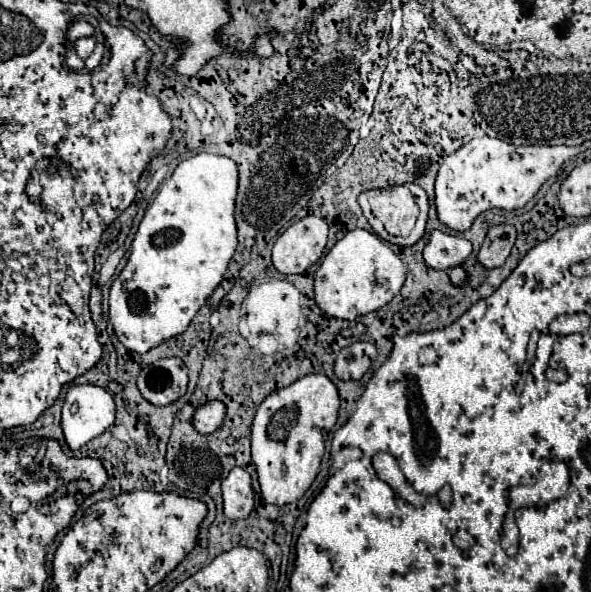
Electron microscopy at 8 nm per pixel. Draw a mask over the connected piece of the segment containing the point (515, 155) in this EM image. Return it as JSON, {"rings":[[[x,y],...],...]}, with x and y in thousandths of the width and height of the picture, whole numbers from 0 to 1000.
{"rings":[[[829,230],[802,233],[761,260],[741,287],[734,334],[741,372],[772,392],[785,392],[819,355],[887,351],[961,267],[968,267],[961,247],[866,247]]]}

